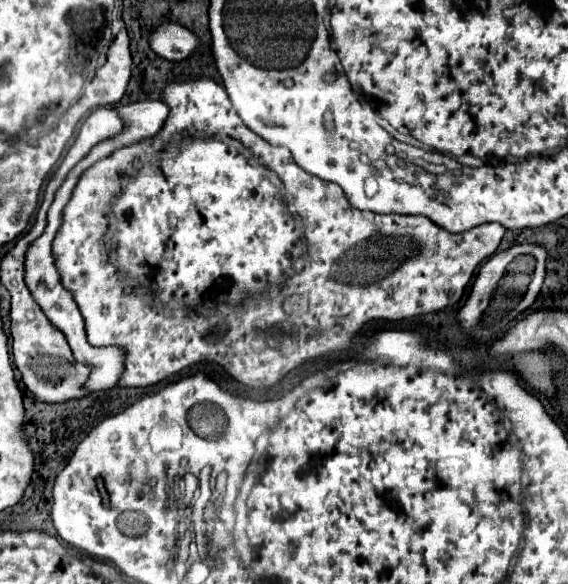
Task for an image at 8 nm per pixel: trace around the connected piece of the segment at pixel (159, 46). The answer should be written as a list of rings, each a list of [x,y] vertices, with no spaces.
[[[162,22],[158,24],[150,36],[148,36],[150,48],[172,62],[180,62],[184,58],[188,58],[198,46],[200,40],[184,26],[174,24],[174,22]]]

